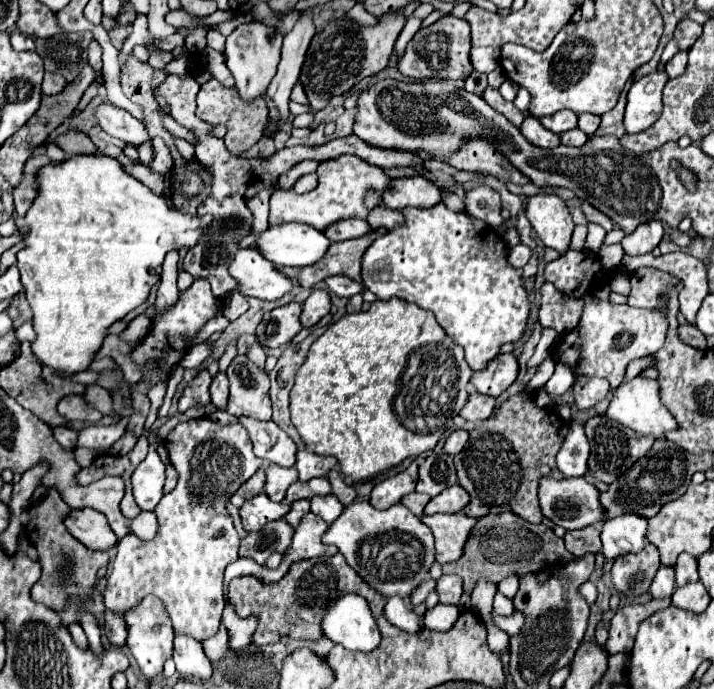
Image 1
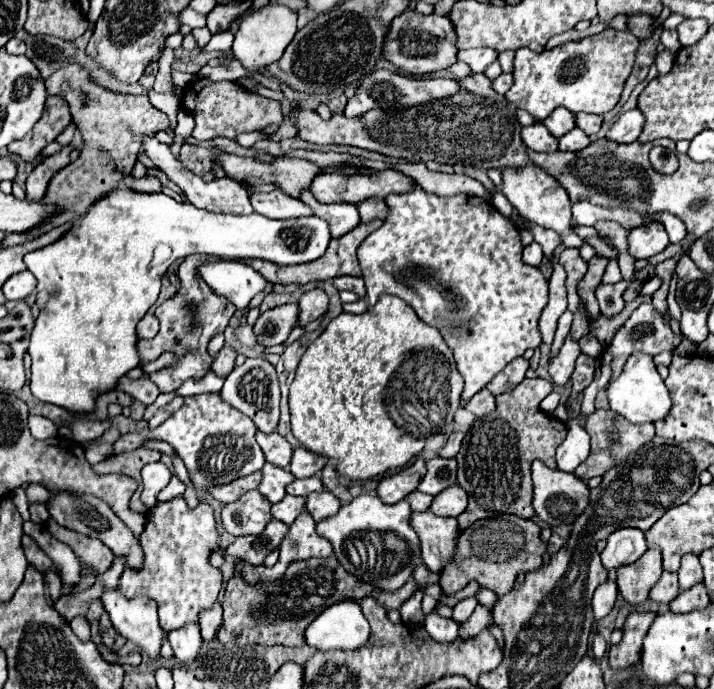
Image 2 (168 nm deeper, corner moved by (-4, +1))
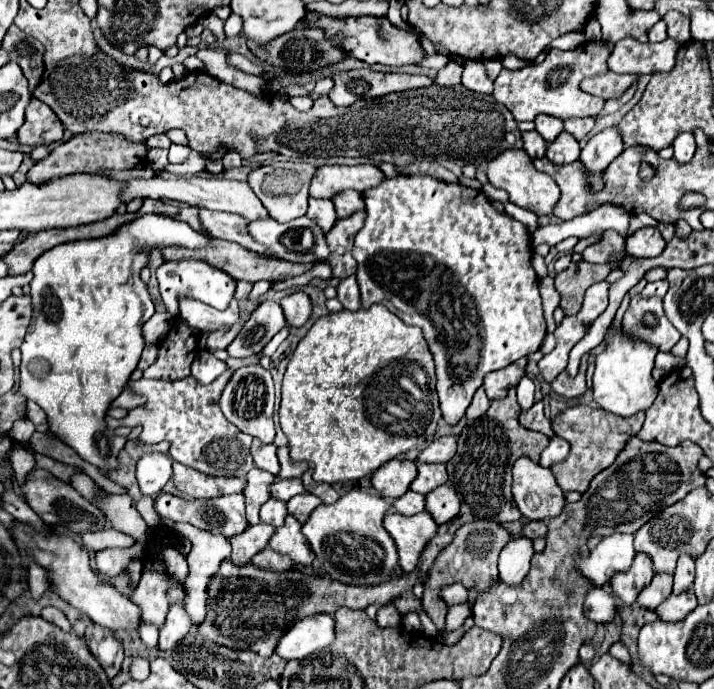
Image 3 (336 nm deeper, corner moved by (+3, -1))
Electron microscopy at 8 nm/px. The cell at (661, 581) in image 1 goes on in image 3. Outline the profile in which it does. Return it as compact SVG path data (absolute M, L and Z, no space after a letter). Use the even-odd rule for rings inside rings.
M669 572L655 574L651 584L641 590L637 602L641 606L645 606L647 610L655 610L671 594L671 588L673 588L673 574L669 574Z

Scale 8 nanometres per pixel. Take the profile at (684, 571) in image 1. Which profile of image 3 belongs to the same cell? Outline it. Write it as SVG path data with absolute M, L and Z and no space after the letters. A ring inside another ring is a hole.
M681 554L677 560L675 568L675 584L673 584L673 594L681 594L691 588L695 576L695 560L687 554Z

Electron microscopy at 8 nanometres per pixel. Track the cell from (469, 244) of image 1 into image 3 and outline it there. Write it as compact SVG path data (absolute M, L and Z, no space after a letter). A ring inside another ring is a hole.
M399 174L399 176L385 178L385 182L381 182L379 186L363 192L363 202L365 202L365 224L357 232L355 242L353 242L353 258L357 260L355 276L357 276L359 290L361 290L363 308L369 308L373 302L385 304L385 300L389 300L393 304L393 306L387 306L391 312L395 312L405 324L413 324L413 326L419 326L423 330L425 340L429 344L429 350L435 358L435 366L437 366L437 372L435 372L437 386L435 388L437 388L437 396L439 396L441 414L443 414L447 424L455 426L465 416L465 410L471 404L475 390L483 385L483 378L487 372L493 372L497 368L505 368L505 366L513 364L515 360L537 352L541 348L543 338L545 338L547 324L545 324L541 296L539 296L539 276L535 274L535 270L531 266L531 256L533 256L531 234L521 222L513 220L511 216L507 216L503 212L497 212L493 208L491 200L483 192L467 188L463 184L441 182L429 174L409 174L409 176Z

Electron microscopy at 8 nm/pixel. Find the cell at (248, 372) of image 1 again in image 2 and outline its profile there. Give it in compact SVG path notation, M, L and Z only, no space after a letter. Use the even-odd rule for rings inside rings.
M248 358L244 366L236 366L230 376L224 382L224 388L220 390L220 396L246 416L250 416L262 432L274 432L278 426L278 404L280 404L280 388L278 388L278 376L274 366L268 366L264 358Z

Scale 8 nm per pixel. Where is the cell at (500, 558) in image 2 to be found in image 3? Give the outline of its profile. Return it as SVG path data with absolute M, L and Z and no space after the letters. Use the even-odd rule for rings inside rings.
M489 520L469 522L457 530L455 540L437 556L437 560L429 568L429 578L425 582L425 592L421 596L421 604L423 604L425 614L433 620L433 624L439 632L445 630L445 614L447 614L445 602L439 600L439 588L461 582L463 586L477 588L481 592L481 590L485 590L485 586L491 586L493 582L497 582L499 580L497 558L499 558L501 548L509 542L509 538L511 538L509 532L497 522L489 522Z

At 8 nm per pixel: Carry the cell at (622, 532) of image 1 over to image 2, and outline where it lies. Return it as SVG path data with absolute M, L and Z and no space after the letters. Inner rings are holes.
M620 528L608 536L608 544L602 550L602 564L606 570L636 562L648 550L644 532L638 528Z

